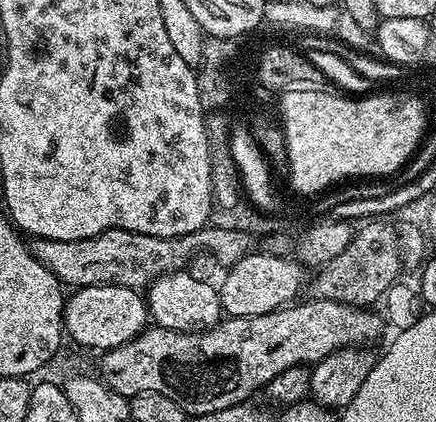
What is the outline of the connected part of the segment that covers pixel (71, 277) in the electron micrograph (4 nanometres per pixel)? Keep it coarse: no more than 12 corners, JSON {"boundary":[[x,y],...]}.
{"boundary":[[112,228],[31,251],[70,289],[145,290],[196,252],[225,266],[225,228],[171,238]]}

